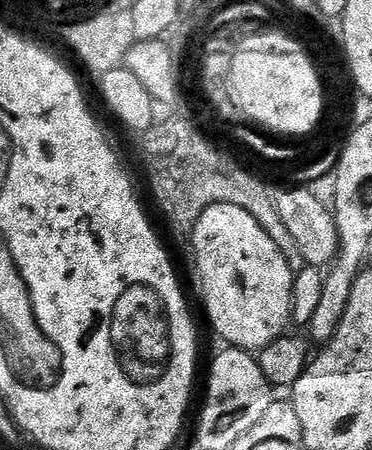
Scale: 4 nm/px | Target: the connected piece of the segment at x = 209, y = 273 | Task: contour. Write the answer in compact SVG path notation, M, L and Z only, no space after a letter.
M211 204L189 237L203 287L203 304L215 332L232 348L262 350L280 339L292 323L295 272L278 239L241 206Z

